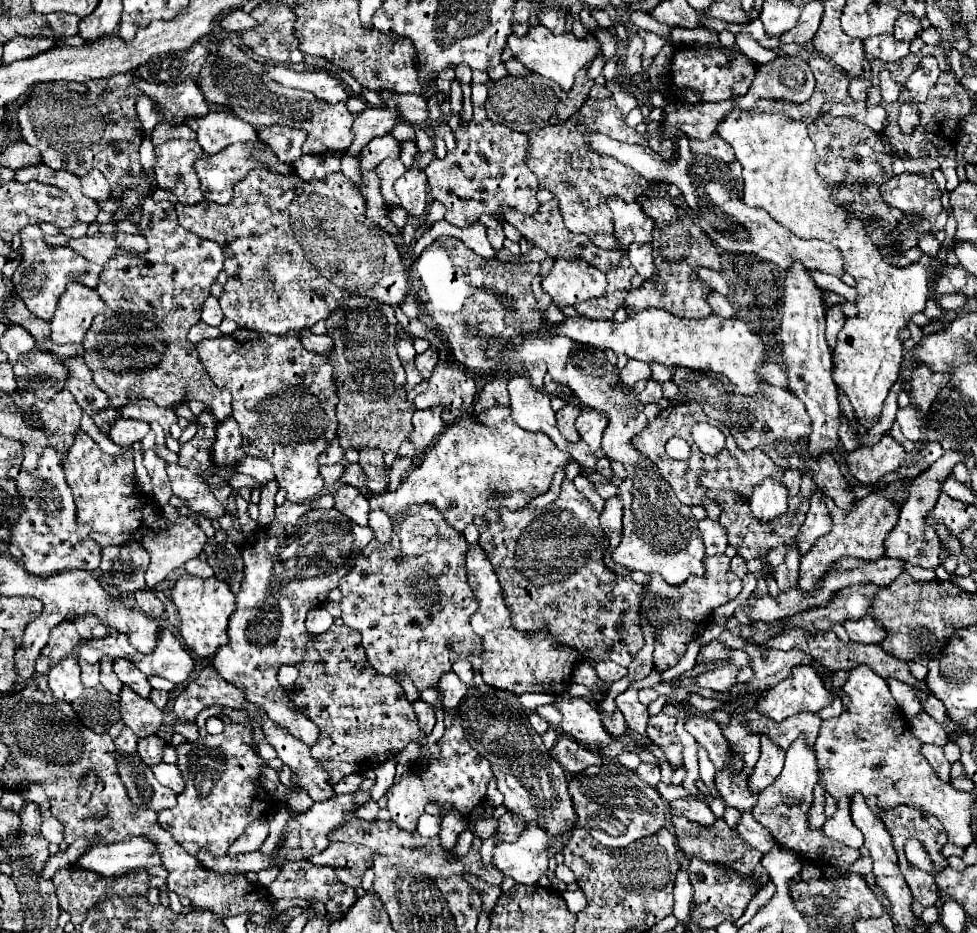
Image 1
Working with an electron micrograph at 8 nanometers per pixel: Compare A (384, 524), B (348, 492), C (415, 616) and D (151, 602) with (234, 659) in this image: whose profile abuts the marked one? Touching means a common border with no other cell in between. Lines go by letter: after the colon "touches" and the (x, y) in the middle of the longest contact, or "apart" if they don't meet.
A: touches (373, 531)
B: touches (349, 518)
C: touches (354, 562)
D: apart

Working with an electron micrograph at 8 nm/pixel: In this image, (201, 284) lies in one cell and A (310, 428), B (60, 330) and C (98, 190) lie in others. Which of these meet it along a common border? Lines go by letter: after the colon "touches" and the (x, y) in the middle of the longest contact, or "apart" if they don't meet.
A: touches (213, 379)
B: touches (97, 315)
C: apart

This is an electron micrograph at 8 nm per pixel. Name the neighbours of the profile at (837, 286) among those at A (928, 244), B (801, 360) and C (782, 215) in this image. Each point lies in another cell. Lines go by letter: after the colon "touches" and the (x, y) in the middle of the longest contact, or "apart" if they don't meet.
A: apart
B: touches (815, 281)
C: touches (857, 294)

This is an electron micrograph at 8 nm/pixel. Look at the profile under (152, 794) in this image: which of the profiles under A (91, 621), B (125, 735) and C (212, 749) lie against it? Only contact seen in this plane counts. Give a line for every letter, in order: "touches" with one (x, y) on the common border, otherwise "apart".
A: apart
B: touches (126, 752)
C: touches (169, 808)

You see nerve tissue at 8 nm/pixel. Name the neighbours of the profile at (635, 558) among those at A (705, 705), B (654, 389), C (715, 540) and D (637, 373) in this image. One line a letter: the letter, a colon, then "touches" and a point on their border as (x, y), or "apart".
A: apart
B: touches (639, 401)
C: touches (701, 538)
D: touches (621, 381)

